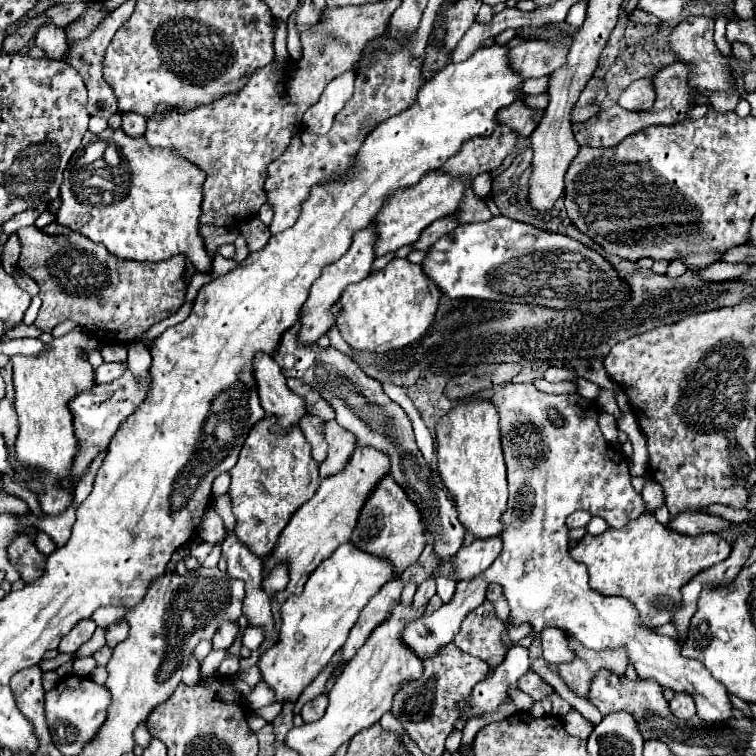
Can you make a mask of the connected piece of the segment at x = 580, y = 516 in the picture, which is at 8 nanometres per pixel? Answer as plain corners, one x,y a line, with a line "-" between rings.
574,511
574,513
572,513
568,519
566,519
566,525
568,525
568,529
586,527
590,519
592,519
592,517
588,515
588,511

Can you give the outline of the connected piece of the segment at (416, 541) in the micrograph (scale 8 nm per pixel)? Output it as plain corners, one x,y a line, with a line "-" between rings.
390,475
380,481
368,503
362,507
358,525
350,541
362,551
386,559
394,567
394,579
400,579
404,569
418,561
424,549
424,525
420,519
420,511
410,499
406,499
404,489

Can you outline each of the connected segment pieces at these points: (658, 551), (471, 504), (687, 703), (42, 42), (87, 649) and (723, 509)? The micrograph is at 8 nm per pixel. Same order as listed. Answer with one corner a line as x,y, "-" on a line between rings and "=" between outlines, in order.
642,513
632,523
620,529
608,529
600,535
584,535
570,551
574,561
588,567
590,587
598,593
612,593
634,601
640,623
644,627
658,627
670,623
680,605
680,589
696,573
724,561
732,545
714,533
700,533
696,537
668,531
652,513
=
474,399
454,407
446,417
438,421
436,441
438,441
438,475
442,485
456,499
458,521
476,539
498,537
504,531
502,515
508,503
508,485
496,409
486,399
=
674,695
674,699
670,701
670,711
678,717
678,719
692,719
696,715
696,705
692,703
690,695
=
52,25
40,27
40,33
36,35
36,45
46,53
48,59
66,61
66,57
68,57
66,33
60,27
52,27
=
98,627
96,629
96,633
92,635
92,639
88,641
88,643
84,643
84,647
80,647
78,649
78,657
90,657
92,653
96,653
98,649
102,649
104,645
106,645
106,629
102,629
102,627
=
714,504
705,509
708,514
722,517
731,523
747,522
750,515
747,509
734,509
724,505

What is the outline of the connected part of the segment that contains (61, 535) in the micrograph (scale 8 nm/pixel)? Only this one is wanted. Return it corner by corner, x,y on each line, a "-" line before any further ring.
68,505
68,509
62,511
60,515
46,515
46,517
19,515
18,521
24,526
38,527
40,531
44,531
44,533
48,533
52,537
56,547
62,547
70,537
70,529
74,525
74,517
76,517
76,507

